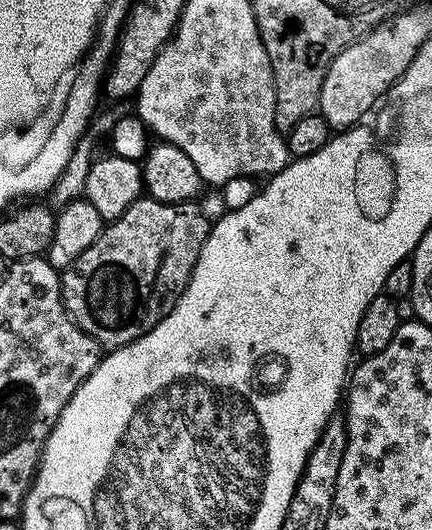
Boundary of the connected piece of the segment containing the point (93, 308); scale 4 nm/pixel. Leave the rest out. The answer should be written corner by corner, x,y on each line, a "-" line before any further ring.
142,196
137,202
130,204
130,208
126,208
126,212
122,212
122,216
111,219
105,225
104,231
90,244
90,248
86,248
86,252
82,252
82,256
78,256
76,263
60,274
60,295
72,321
77,326
81,326
91,338
95,338
101,347
115,348
117,346
125,346
126,344
130,344
134,339
141,338
146,332
154,329
171,312
174,304
178,304
182,292
190,284
190,276
198,264
198,256
202,252
202,244
206,244
210,229
210,218
207,218
196,206
198,205
195,201
162,203
158,199

